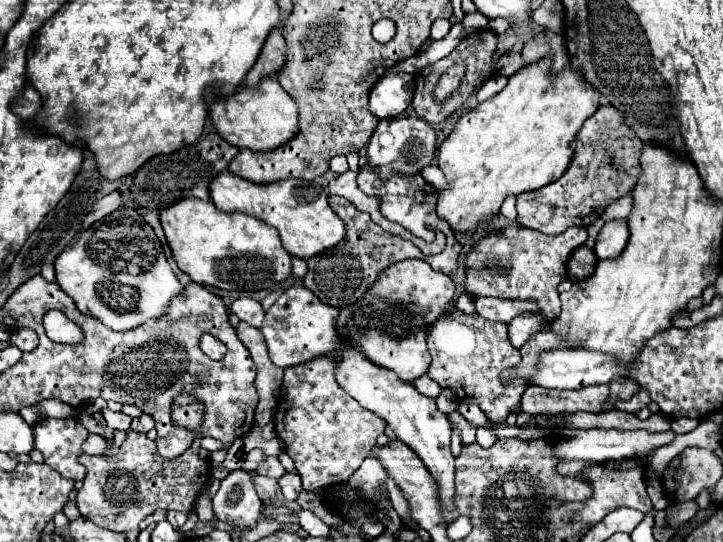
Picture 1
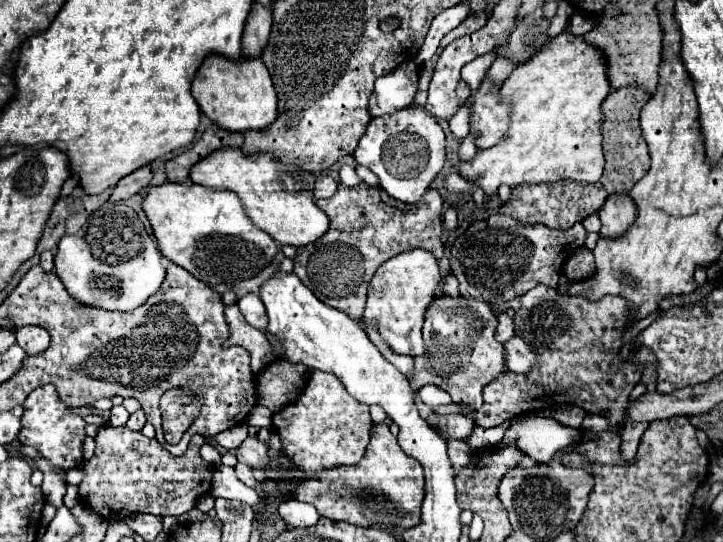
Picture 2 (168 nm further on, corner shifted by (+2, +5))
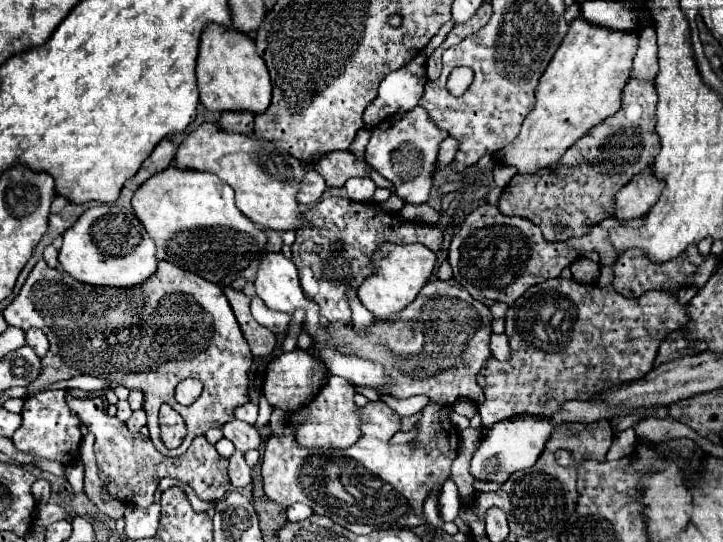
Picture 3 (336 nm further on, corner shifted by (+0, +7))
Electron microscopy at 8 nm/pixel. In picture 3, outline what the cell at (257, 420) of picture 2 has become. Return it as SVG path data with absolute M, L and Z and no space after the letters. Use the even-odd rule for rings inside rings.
M245 403L245 405L241 405L241 407L235 411L235 417L241 419L241 421L245 421L245 423L249 423L249 425L253 425L255 419L257 419L257 405L255 405L255 403Z

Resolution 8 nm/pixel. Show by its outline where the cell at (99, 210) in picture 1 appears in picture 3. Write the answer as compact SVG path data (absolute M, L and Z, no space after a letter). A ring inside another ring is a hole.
M169 139L161 141L161 143L155 147L155 151L151 153L151 157L141 165L141 169L137 171L137 175L133 175L133 177L129 179L129 183L127 183L127 185L129 185L131 189L137 189L137 187L139 187L139 185L143 185L149 177L153 177L153 175L161 173L161 171L171 163L173 155L175 155L173 143L171 143Z

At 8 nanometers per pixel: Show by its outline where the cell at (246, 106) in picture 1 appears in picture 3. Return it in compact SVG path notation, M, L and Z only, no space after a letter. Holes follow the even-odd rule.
M207 25L203 29L197 57L197 85L199 99L209 111L249 111L257 115L269 109L271 79L265 61L259 57L253 39L233 27Z

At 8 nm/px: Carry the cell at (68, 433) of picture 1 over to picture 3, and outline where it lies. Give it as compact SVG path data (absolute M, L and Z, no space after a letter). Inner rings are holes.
M49 389L25 399L25 407L21 411L23 423L13 435L13 443L17 449L25 453L33 453L51 461L67 461L73 455L73 461L79 461L79 445L81 445L81 421L69 413L65 403L67 389Z

